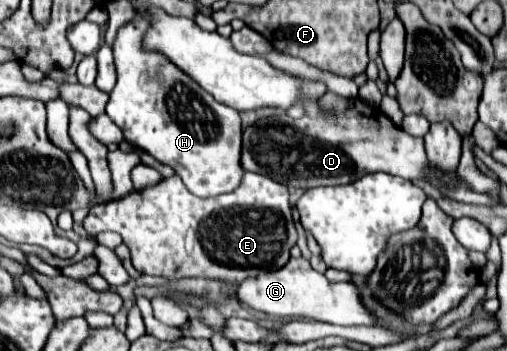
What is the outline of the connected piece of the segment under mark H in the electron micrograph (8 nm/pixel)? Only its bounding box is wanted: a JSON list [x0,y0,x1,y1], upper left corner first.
[107,17,245,197]

